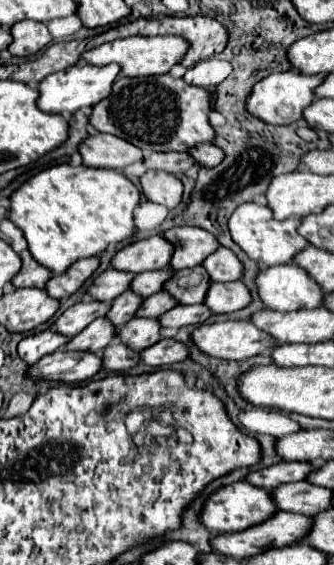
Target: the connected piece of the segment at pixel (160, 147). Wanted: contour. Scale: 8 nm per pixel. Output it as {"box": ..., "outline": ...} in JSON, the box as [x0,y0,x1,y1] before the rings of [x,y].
{"box":[90,75,214,153],"outline":[[[164,75],[122,77],[116,79],[106,99],[92,107],[90,125],[96,131],[116,135],[144,153],[150,151],[188,151],[198,143],[214,139],[214,129],[208,123],[210,93],[206,89],[184,83],[182,79]]]}

